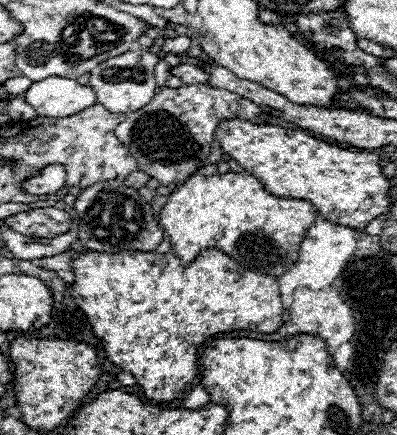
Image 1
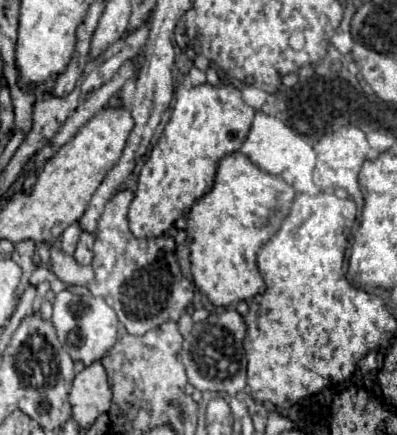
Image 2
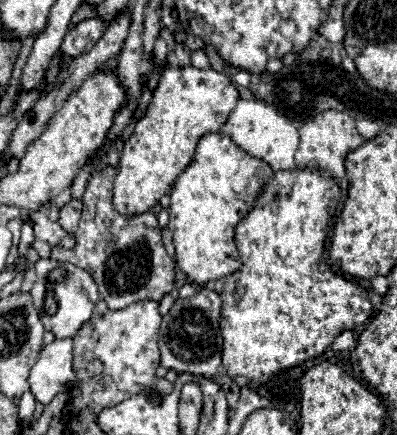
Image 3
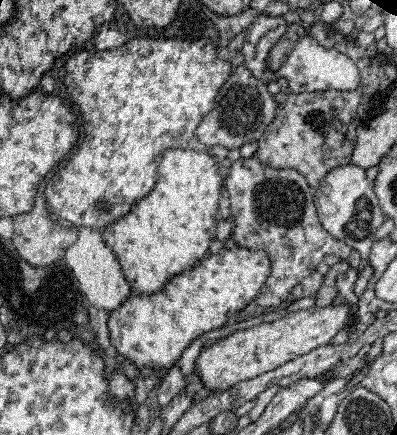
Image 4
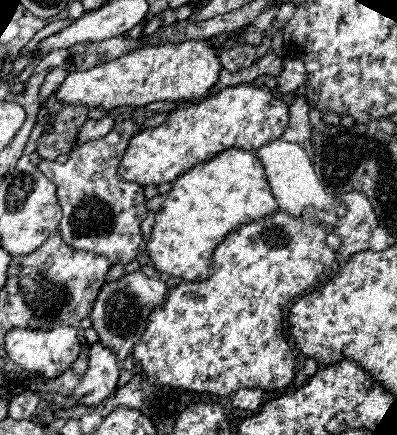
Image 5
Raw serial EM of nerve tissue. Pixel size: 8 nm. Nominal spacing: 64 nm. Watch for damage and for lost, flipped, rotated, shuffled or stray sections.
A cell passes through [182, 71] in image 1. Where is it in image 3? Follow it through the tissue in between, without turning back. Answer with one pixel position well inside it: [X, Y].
[70, 216]

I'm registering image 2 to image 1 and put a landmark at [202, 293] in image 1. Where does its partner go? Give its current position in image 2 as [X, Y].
[296, 276]

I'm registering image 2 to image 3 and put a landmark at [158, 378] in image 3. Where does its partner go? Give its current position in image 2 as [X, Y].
[188, 398]

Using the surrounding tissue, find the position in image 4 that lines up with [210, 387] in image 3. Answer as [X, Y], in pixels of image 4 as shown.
[251, 61]

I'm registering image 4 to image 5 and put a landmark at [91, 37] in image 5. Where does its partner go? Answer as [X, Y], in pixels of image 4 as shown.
[313, 374]

